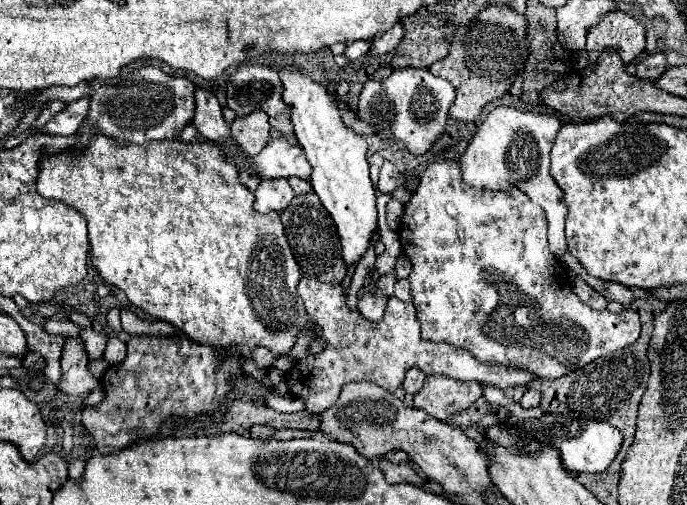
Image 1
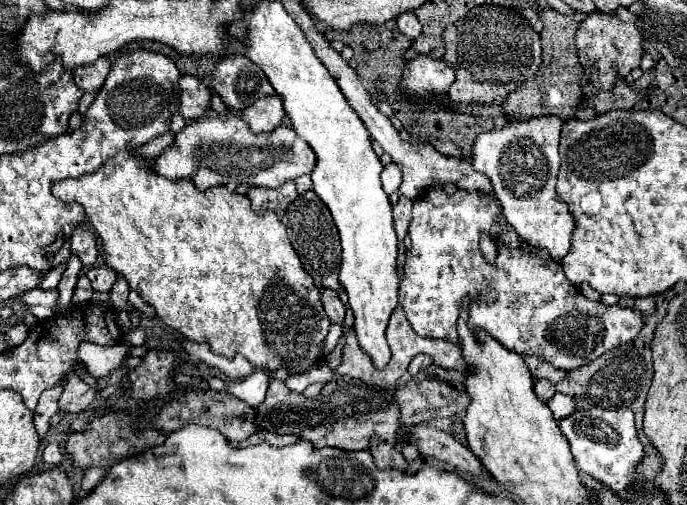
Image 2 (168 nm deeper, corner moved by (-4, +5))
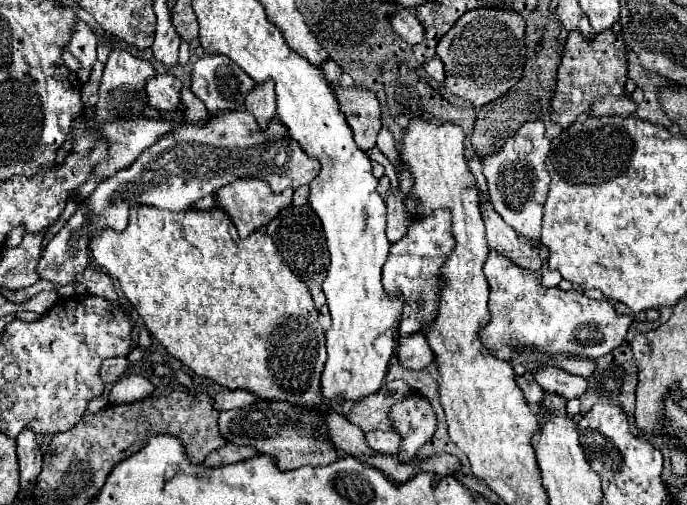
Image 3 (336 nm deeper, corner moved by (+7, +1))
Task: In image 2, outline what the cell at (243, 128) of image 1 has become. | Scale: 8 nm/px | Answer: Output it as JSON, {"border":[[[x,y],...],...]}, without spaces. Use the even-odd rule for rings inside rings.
{"border":[[[277,94],[259,98],[249,108],[245,108],[241,116],[251,126],[253,132],[271,132],[285,118],[283,100]]]}

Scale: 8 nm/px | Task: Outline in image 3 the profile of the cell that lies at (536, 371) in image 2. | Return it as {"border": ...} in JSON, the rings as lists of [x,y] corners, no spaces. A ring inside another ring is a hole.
{"border":[[[540,368],[540,372],[532,372],[532,376],[546,392],[556,392],[568,400],[580,398],[586,390],[586,380],[582,376],[560,372],[560,368]]]}

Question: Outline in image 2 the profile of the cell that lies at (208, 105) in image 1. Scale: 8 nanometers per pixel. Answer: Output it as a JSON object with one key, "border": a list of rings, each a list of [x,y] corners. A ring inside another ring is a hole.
{"border":[[[181,74],[179,78],[179,112],[185,120],[197,120],[209,112],[211,92],[195,76]]]}

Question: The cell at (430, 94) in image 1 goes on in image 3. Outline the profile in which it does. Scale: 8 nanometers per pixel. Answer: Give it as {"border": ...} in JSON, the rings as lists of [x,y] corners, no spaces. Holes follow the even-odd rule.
{"border":[[[434,58],[434,60],[428,60],[426,64],[424,64],[424,70],[438,82],[438,84],[442,84],[444,82],[444,68],[442,68],[442,62],[438,60],[438,58]]]}

